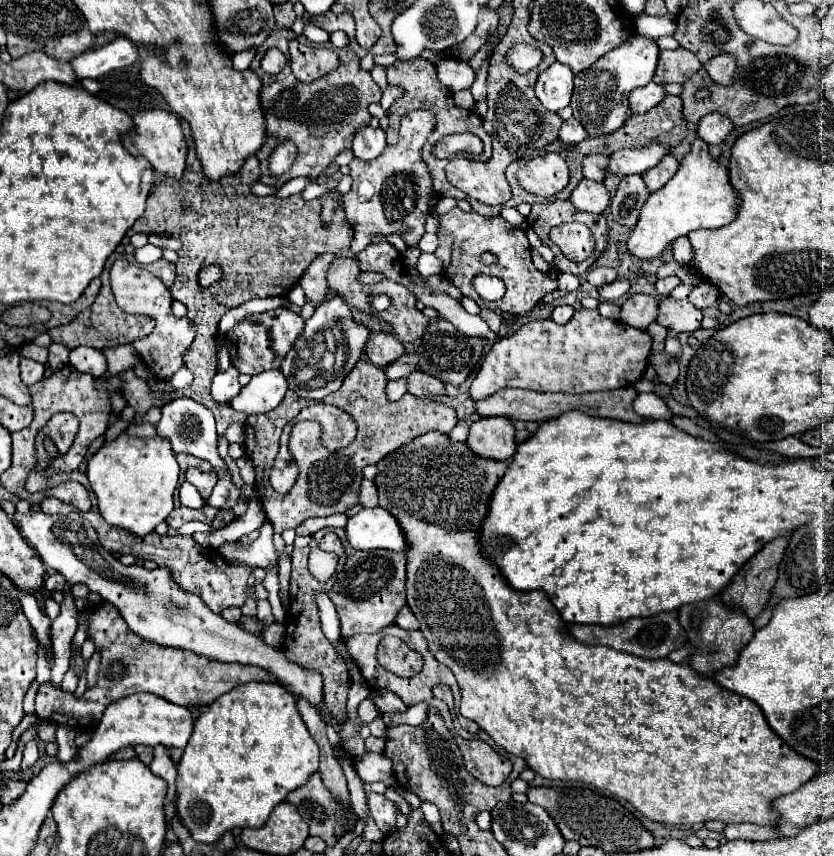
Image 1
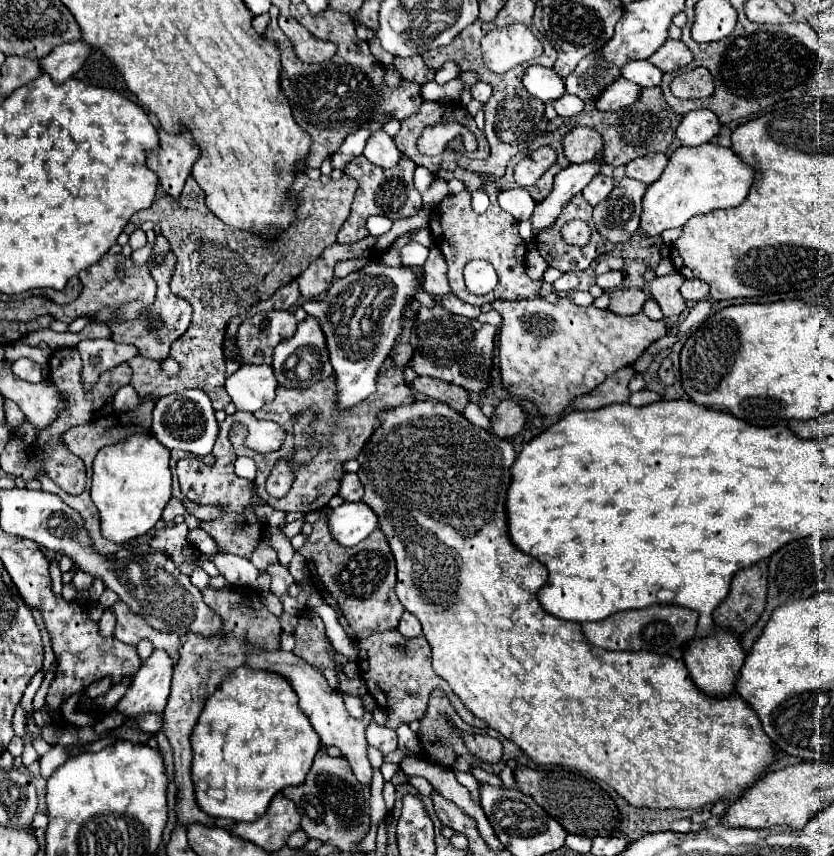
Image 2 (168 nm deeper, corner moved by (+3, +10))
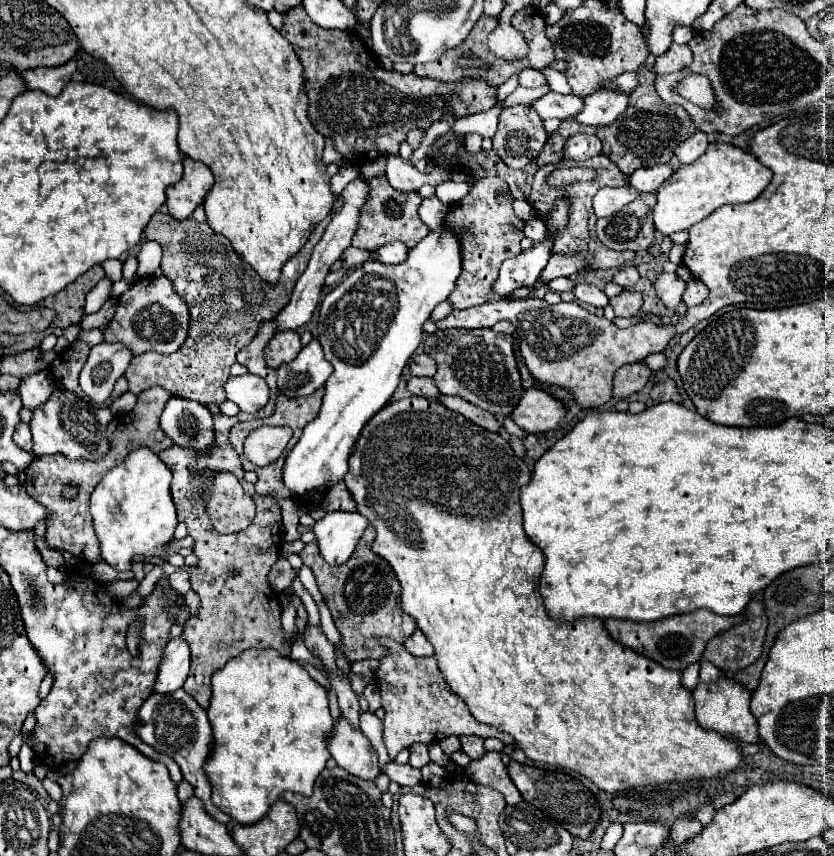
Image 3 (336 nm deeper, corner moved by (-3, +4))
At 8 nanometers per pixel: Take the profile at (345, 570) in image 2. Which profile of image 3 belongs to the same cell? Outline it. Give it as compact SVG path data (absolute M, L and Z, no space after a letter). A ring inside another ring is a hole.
M374 527L362 535L354 555L342 565L328 565L320 555L316 541L306 543L300 557L304 565L314 571L318 589L334 617L334 623L342 635L342 651L348 653L348 661L362 659L380 659L384 655L384 647L380 647L380 637L390 637L398 643L404 643L416 629L416 621L400 609L400 581L392 571L390 563L376 557L372 551L374 543Z

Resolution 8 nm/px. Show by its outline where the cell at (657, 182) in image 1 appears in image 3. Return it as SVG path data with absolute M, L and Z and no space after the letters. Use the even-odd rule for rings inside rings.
M654 165L654 167L644 167L638 169L630 175L630 185L638 191L650 191L654 193L670 175L672 175L670 165Z

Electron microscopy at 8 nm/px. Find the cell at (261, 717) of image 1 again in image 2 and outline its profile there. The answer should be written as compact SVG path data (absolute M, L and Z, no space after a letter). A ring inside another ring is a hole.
M240 665L228 673L218 689L208 697L192 733L192 749L192 781L200 809L212 817L250 823L266 813L270 799L284 787L302 785L314 755L320 749L320 737L310 725L306 713L302 713L298 707L296 691L290 687L286 677L262 669L252 669L250 665Z

